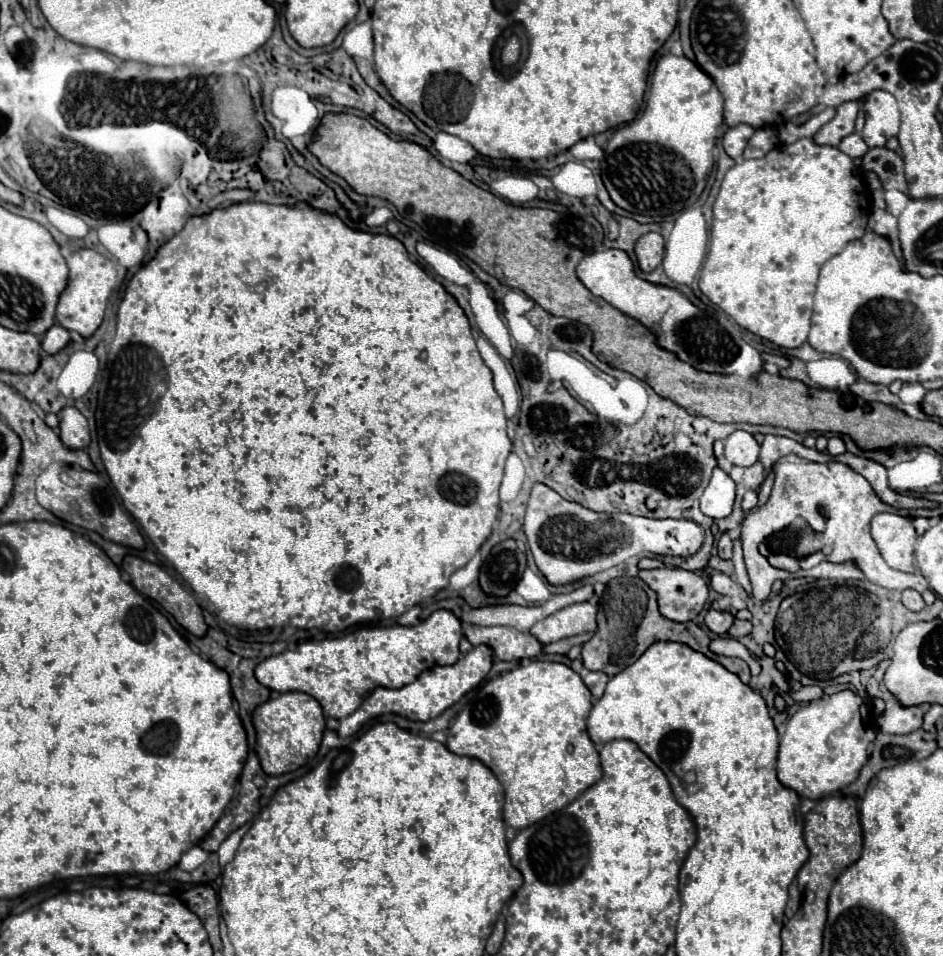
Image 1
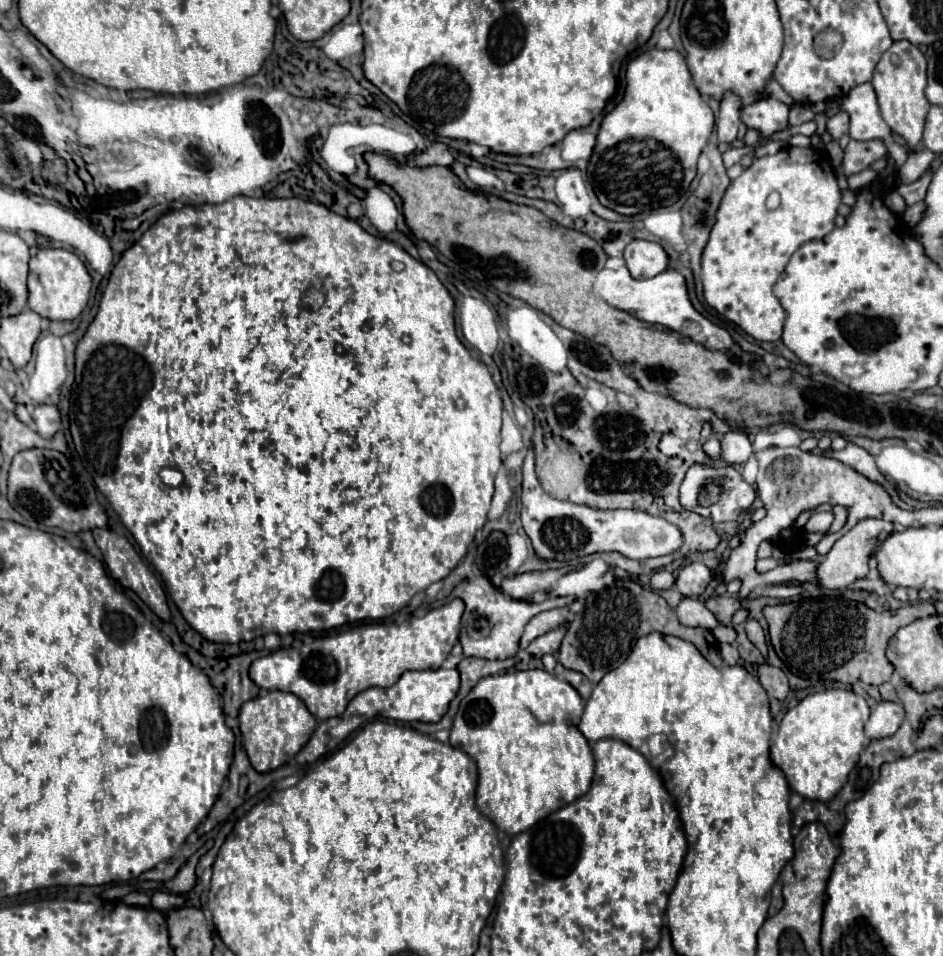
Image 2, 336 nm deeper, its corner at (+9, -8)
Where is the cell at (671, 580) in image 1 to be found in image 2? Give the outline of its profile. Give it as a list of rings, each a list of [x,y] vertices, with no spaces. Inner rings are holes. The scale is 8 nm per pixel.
[[[665,570],[655,572],[655,574],[651,576],[651,588],[653,588],[653,590],[667,590],[667,588],[673,586],[673,582],[675,582],[673,574],[671,574],[671,572],[665,572]]]

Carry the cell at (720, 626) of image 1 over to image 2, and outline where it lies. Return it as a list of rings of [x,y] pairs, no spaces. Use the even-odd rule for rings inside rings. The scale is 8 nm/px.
[[[683,598],[679,602],[679,606],[675,608],[677,612],[677,618],[681,624],[685,626],[699,626],[699,628],[707,628],[707,630],[713,630],[719,622],[717,618],[713,616],[713,612],[709,612],[705,608],[705,604],[697,598]]]

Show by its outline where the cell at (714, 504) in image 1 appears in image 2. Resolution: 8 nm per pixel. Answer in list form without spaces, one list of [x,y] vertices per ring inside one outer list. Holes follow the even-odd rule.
[[[711,436],[707,438],[707,442],[703,444],[703,450],[709,458],[719,458],[721,456],[721,446],[719,446],[719,438],[717,436]]]

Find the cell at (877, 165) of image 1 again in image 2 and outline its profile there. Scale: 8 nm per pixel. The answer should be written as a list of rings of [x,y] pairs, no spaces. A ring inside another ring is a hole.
[[[849,140],[843,156],[843,170],[847,176],[865,170],[871,162],[883,158],[887,154],[887,148],[881,140],[867,140],[867,142],[857,142]]]

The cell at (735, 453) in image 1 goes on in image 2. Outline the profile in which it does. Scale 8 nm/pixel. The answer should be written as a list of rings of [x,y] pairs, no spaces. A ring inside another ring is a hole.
[[[731,430],[721,438],[721,456],[729,462],[729,464],[741,464],[747,462],[747,458],[753,454],[751,442],[747,438],[745,432],[737,432]]]

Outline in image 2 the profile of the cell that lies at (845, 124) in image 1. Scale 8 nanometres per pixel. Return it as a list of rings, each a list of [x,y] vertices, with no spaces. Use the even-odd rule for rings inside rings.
[[[839,110],[835,116],[831,116],[831,118],[827,120],[827,132],[829,132],[835,140],[839,140],[843,134],[849,132],[849,116],[847,116],[845,110]]]

